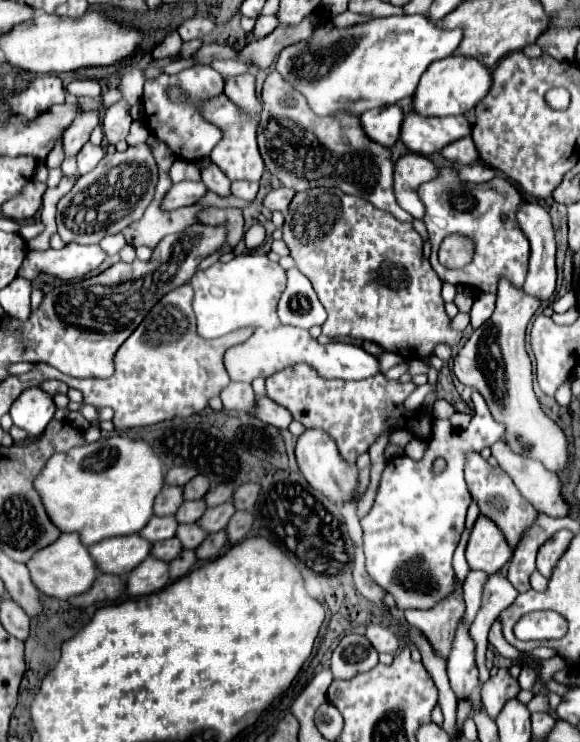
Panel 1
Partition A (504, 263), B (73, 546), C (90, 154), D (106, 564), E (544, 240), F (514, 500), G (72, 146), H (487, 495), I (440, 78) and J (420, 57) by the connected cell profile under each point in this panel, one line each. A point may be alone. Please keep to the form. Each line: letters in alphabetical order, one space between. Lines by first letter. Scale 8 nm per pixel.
A
B
C
D
E
F H
G
I
J

